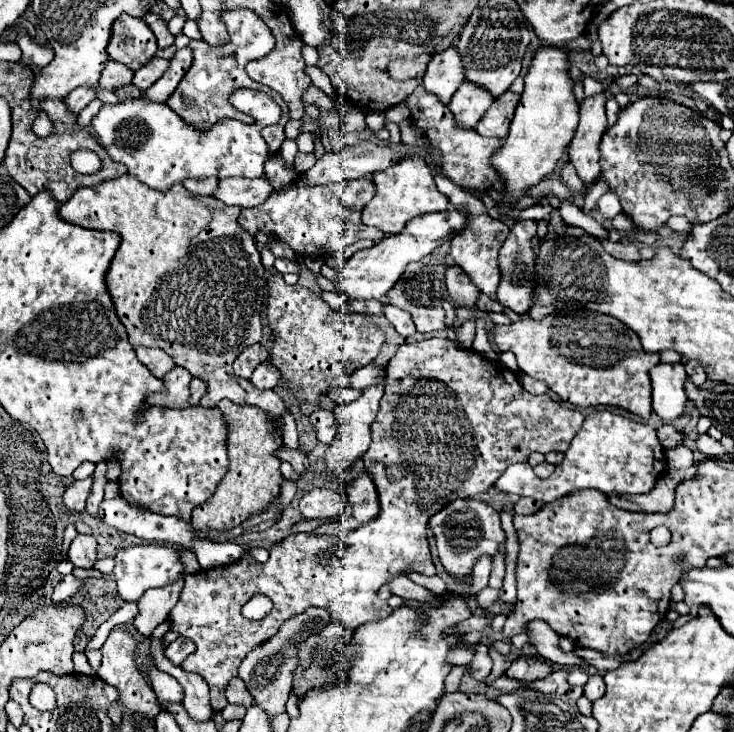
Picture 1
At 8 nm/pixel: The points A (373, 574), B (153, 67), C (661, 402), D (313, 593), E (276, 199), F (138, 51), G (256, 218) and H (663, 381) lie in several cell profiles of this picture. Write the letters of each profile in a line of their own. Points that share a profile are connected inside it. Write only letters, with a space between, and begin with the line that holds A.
A D
B
C H
E G
F

